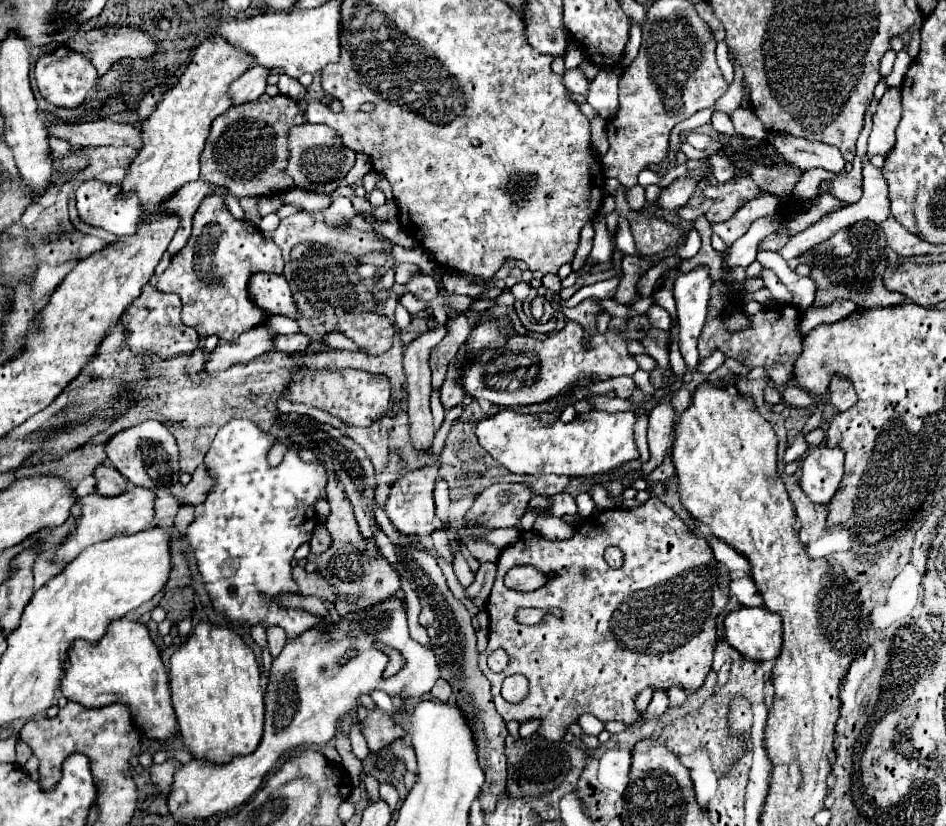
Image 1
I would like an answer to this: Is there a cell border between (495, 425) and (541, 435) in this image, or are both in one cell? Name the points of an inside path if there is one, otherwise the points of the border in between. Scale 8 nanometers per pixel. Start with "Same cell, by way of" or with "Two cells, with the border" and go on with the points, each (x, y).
Same cell, by way of (517, 431)

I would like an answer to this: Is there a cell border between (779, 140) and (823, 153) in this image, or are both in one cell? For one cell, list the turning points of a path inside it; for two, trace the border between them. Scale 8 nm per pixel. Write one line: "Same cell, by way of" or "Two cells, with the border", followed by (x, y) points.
Same cell, by way of (820, 150)

